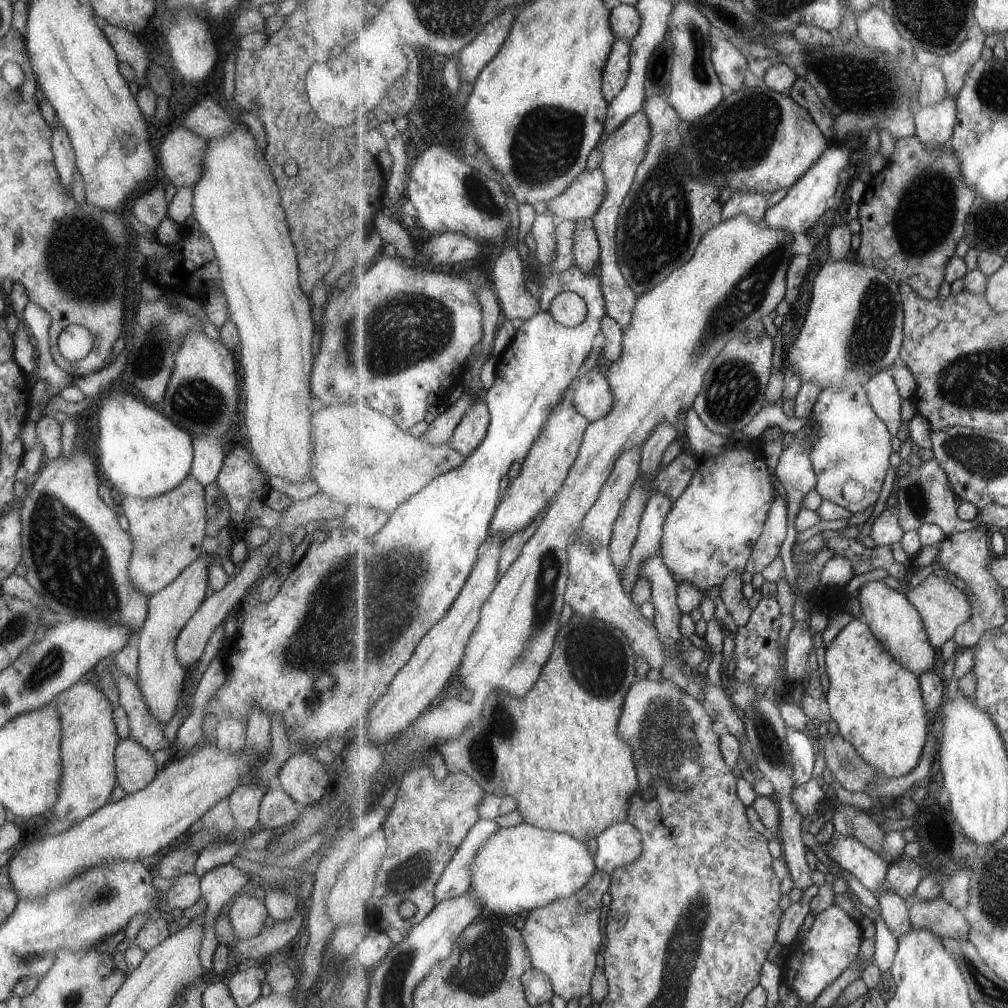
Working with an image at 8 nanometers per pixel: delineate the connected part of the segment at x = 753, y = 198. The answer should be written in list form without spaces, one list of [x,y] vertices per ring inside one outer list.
[[[735,192],[725,204],[723,217],[724,220],[732,220],[740,214],[748,214],[752,220],[764,222],[770,208],[765,195],[754,194],[754,192]]]

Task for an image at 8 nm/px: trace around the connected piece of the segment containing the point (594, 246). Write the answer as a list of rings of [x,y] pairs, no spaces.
[[[595,219],[579,220],[576,224],[576,248],[575,256],[580,268],[588,274],[596,274],[601,267],[602,244],[598,230],[596,230]]]

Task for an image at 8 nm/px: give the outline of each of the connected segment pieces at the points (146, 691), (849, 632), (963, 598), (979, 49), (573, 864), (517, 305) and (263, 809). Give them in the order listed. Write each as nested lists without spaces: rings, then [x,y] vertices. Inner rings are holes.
[[[207,554],[192,562],[184,572],[148,600],[146,620],[136,634],[135,643],[139,650],[138,688],[144,696],[148,712],[165,726],[177,714],[178,700],[185,690],[186,667],[180,664],[176,654],[176,641],[190,617],[202,606],[211,589],[208,582]]]
[[[862,619],[849,622],[826,649],[826,664],[830,676],[828,701],[840,732],[852,742],[858,752],[888,778],[906,776],[918,766],[928,742],[930,718],[923,684],[919,674],[904,666],[883,641],[876,636],[872,625]]]
[[[934,572],[922,584],[912,588],[908,596],[912,604],[919,609],[924,618],[924,624],[927,625],[928,636],[931,637],[932,644],[936,649],[942,648],[955,638],[956,633],[975,615],[975,606],[968,594],[964,594],[958,586],[948,582],[942,573]]]
[[[977,24],[959,51],[942,58],[941,67],[948,80],[948,90],[952,92],[956,100],[959,100],[966,86],[966,78],[970,74],[970,69],[974,68],[984,56],[988,35],[988,32],[984,32],[980,24]]]
[[[522,822],[513,827],[504,827],[502,832],[494,834],[490,838],[490,842],[486,846],[480,848],[476,860],[472,862],[472,889],[470,892],[474,892],[474,896],[478,898],[480,904],[484,904],[486,910],[486,915],[492,915],[492,910],[496,914],[508,914],[508,916],[518,916],[524,911],[536,910],[539,908],[544,908],[550,906],[553,902],[561,901],[562,899],[570,899],[572,896],[576,895],[581,889],[584,889],[587,884],[592,882],[592,878],[596,876],[597,871],[599,870],[598,865],[596,864],[596,855],[590,850],[590,846],[586,844],[583,840],[580,840],[579,837],[572,836],[572,834],[556,832],[555,830],[548,830],[545,828],[540,828],[534,826],[533,824]]]
[[[518,243],[508,244],[493,270],[492,290],[506,318],[521,318],[525,322],[542,310],[542,297],[534,296],[530,292],[524,266],[526,262],[522,258]]]
[[[274,784],[264,795],[260,805],[260,829],[290,827],[300,814],[300,805],[284,792],[279,785]]]

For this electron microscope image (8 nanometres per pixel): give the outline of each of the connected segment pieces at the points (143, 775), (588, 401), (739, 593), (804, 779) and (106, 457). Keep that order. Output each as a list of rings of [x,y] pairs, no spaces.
[[[131,736],[118,740],[116,770],[117,784],[127,793],[146,788],[158,774],[153,753]]]
[[[596,369],[583,371],[580,377],[580,386],[575,392],[576,408],[592,422],[606,418],[616,406],[616,392],[611,380]]]
[[[740,570],[732,572],[728,576],[728,580],[724,582],[722,587],[722,599],[727,605],[728,612],[737,623],[738,628],[741,629],[744,626],[748,626],[752,615],[754,614],[754,608],[752,604],[746,598],[744,592],[744,578],[742,578]]]
[[[788,727],[789,742],[794,761],[794,780],[798,785],[805,785],[812,780],[816,768],[816,750],[814,740],[796,728]]]
[[[119,386],[105,398],[97,399],[95,407],[98,410],[98,440],[95,446],[98,466],[118,492],[134,498],[152,498],[172,491],[190,474],[193,464],[193,436],[172,419],[166,418],[166,414],[162,414],[158,406],[146,405],[135,395],[127,393],[125,387]]]

